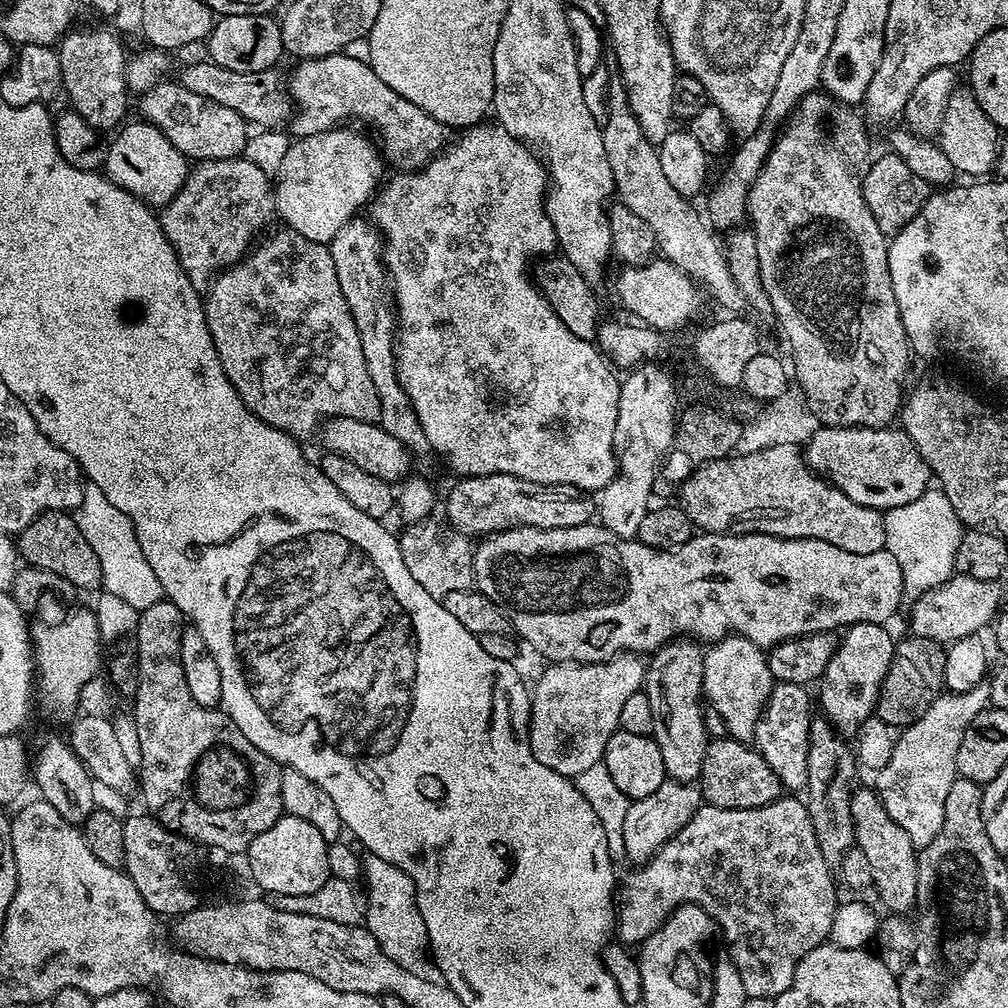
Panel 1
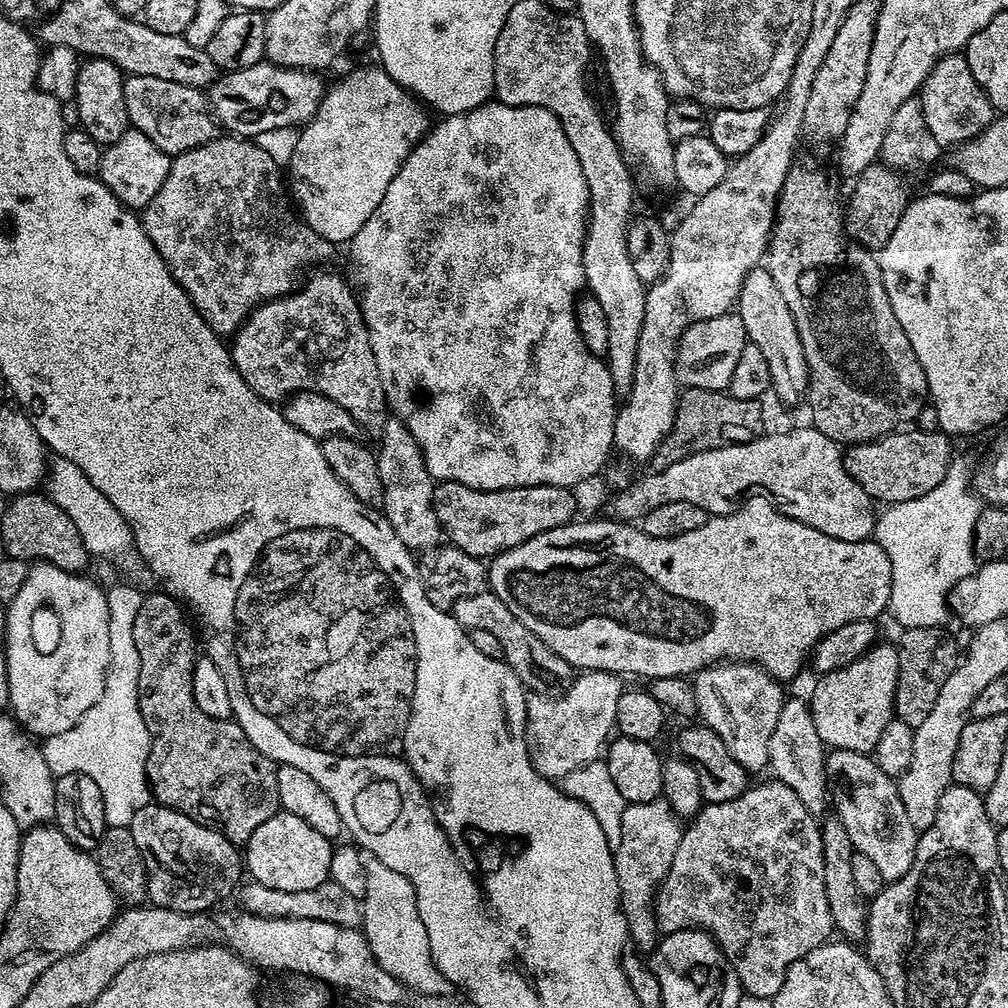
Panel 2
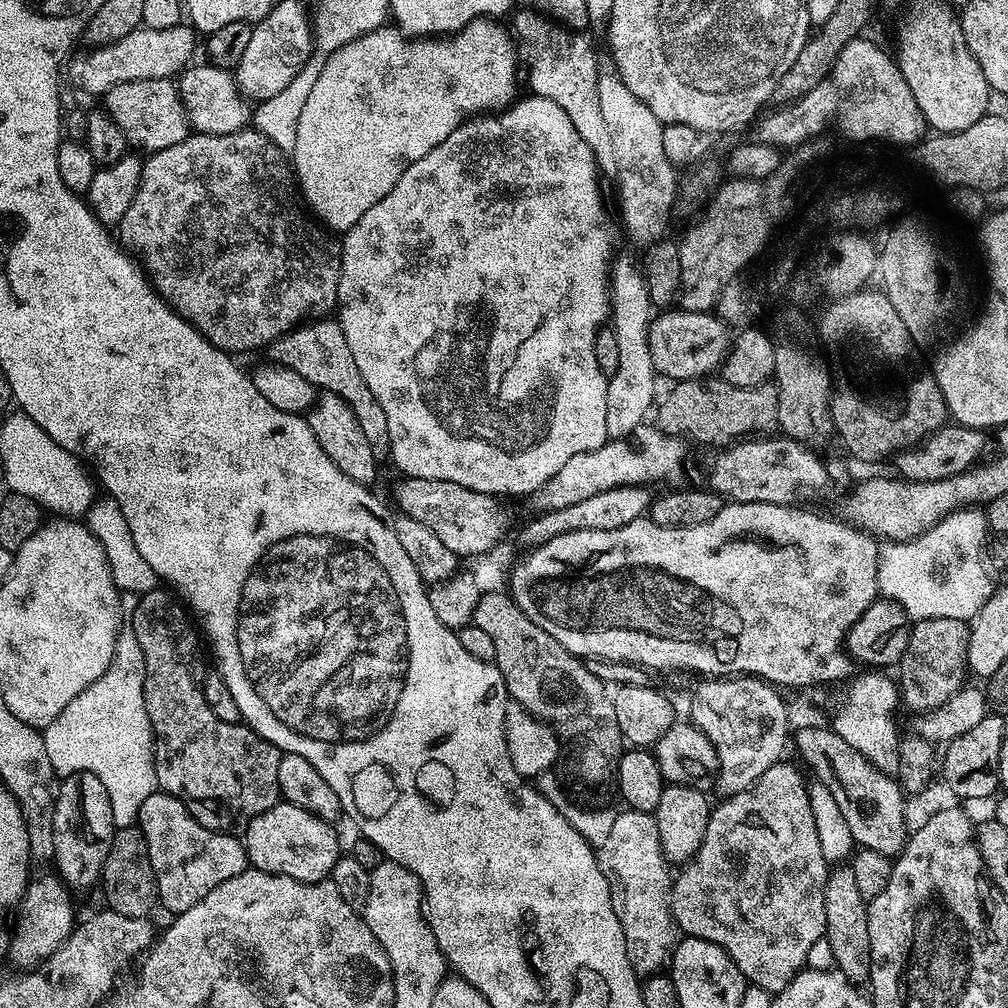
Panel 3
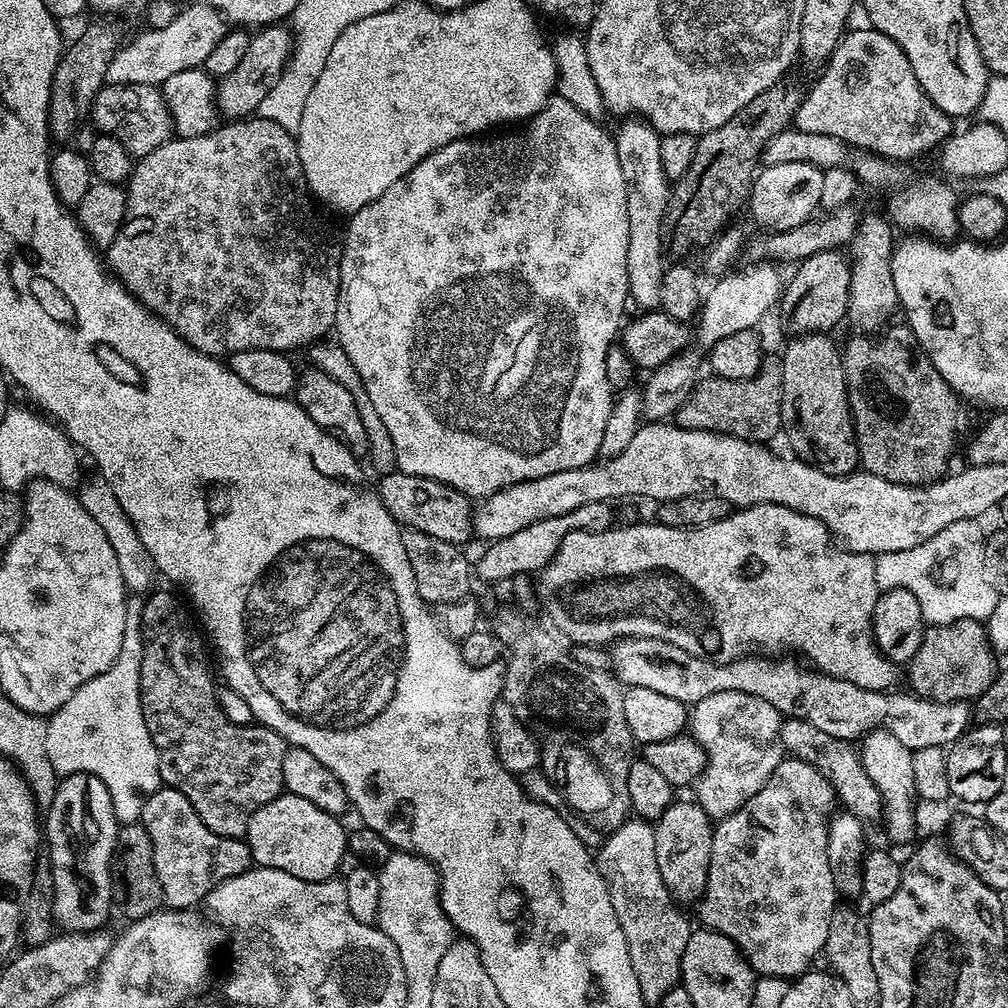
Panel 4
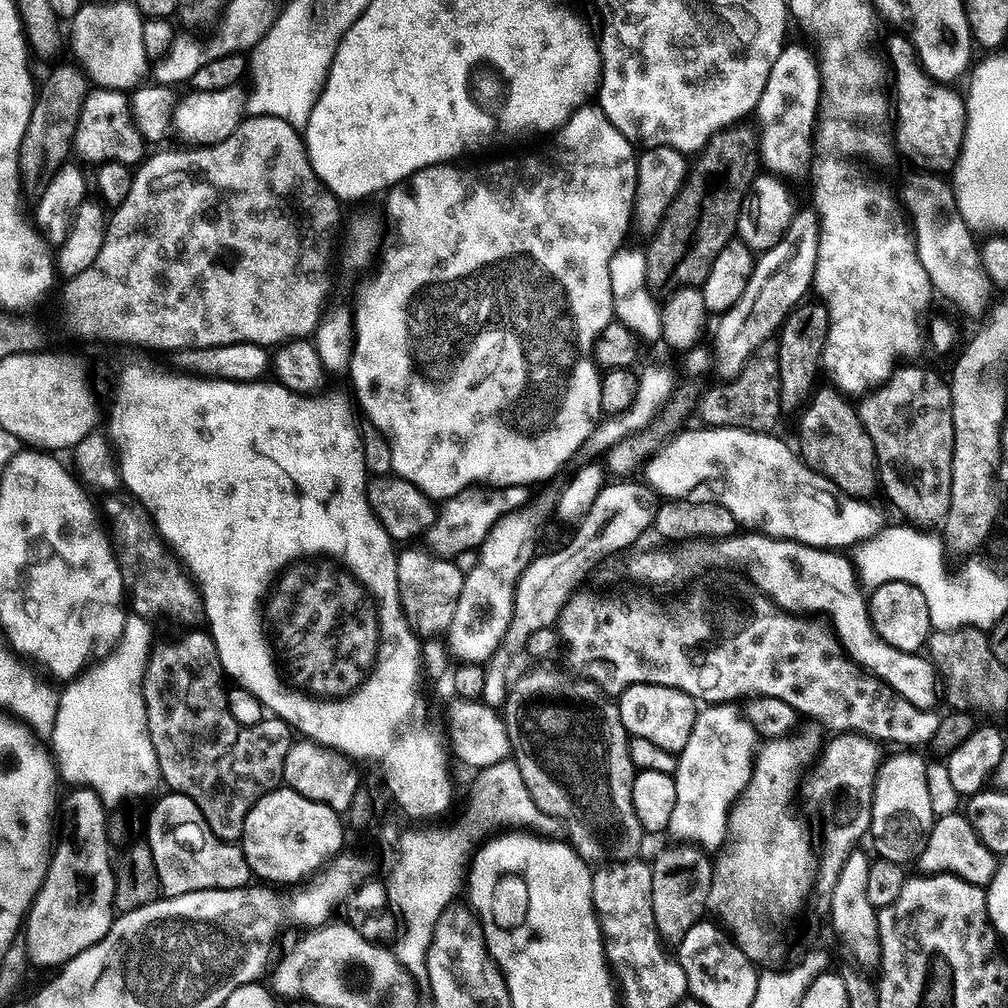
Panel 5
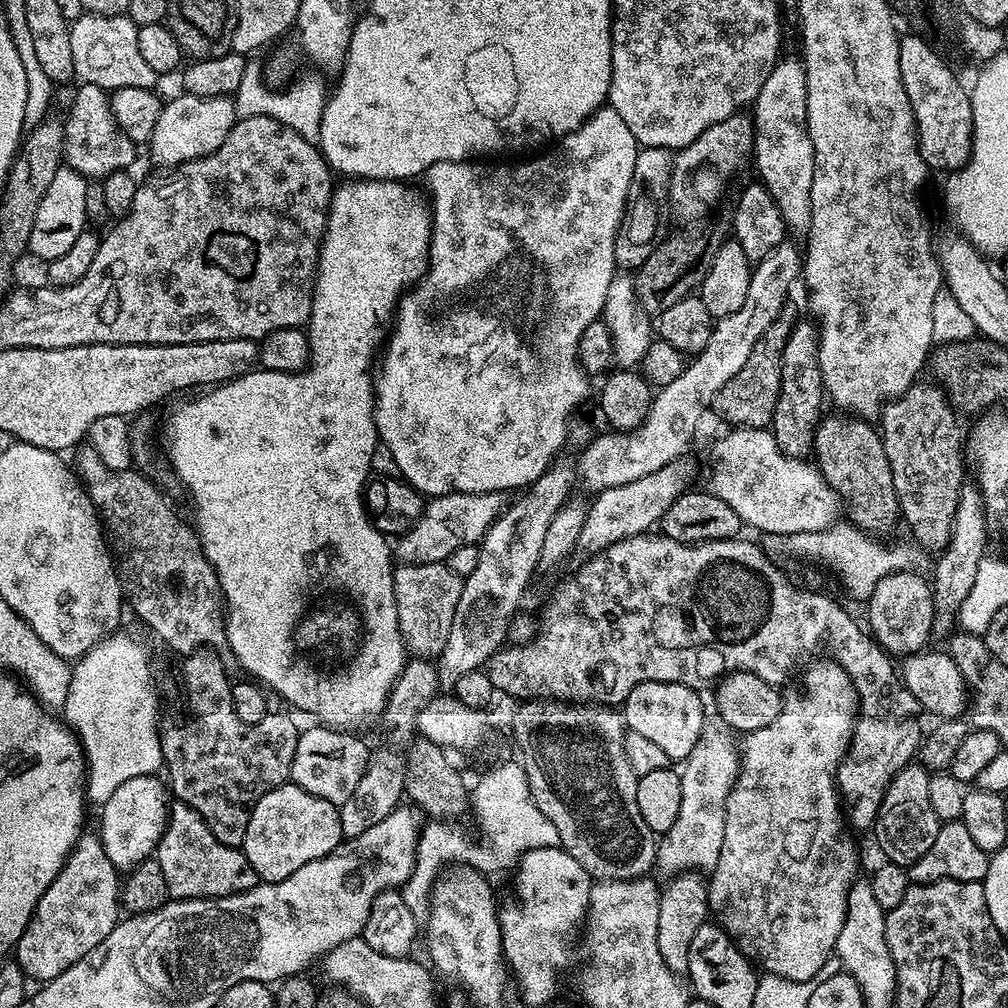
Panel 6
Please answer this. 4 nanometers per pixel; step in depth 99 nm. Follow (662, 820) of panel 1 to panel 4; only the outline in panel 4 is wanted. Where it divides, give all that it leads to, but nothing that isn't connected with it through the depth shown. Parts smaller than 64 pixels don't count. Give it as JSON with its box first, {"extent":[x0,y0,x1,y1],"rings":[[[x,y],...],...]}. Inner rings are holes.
{"extent":[594,818,690,1006],"rings":[[[630,818],[607,833],[594,856],[596,868],[608,887],[613,914],[628,947],[633,974],[648,1006],[659,1005],[660,999],[681,983],[680,959],[690,935],[690,927],[683,914],[675,912],[677,909],[662,882],[662,876],[658,874],[652,830],[653,825],[649,821]]]}

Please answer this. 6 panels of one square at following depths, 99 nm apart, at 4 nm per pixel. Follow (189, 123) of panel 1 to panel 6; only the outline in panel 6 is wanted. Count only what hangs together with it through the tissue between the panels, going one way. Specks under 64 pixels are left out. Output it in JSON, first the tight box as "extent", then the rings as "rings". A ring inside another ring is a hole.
{"extent":[64,83,138,181],"rings":[[[81,83],[72,96],[72,109],[64,125],[64,164],[85,178],[103,181],[105,176],[131,169],[136,160],[138,146],[124,131],[112,113],[112,102],[105,89]]]}

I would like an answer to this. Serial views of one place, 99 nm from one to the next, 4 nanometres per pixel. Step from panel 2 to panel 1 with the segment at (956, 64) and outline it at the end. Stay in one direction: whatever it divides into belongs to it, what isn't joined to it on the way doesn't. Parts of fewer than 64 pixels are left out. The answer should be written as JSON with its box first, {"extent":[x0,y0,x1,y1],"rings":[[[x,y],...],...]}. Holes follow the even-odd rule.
{"extent":[938,86,1001,178],"rings":[[[958,86],[954,89],[946,102],[946,114],[942,114],[942,126],[938,133],[940,149],[946,158],[950,158],[950,166],[954,166],[964,178],[987,177],[995,169],[1001,139],[1001,129],[986,118],[986,110],[978,106],[978,98],[974,98],[971,87]]]}

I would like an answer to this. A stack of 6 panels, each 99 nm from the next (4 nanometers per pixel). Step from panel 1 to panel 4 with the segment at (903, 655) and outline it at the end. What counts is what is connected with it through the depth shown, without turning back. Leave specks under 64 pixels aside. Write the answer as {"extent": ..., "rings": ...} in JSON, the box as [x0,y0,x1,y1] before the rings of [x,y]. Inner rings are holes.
{"extent":[906,618,998,704],"rings":[[[962,618],[949,624],[925,627],[922,642],[914,658],[906,665],[908,680],[912,683],[911,691],[937,700],[939,704],[951,700],[975,701],[996,677],[998,665],[995,658],[994,649],[988,643],[988,629],[979,620]]]}

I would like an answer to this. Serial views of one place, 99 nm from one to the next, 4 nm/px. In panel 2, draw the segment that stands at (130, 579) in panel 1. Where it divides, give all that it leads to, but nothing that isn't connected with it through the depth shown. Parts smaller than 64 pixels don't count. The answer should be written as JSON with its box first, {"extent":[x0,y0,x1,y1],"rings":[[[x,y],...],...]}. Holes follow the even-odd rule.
{"extent":[46,456,142,572],"rings":[[[56,456],[51,461],[50,471],[46,476],[46,494],[58,506],[62,506],[74,526],[78,526],[78,534],[82,534],[86,542],[89,557],[96,559],[97,556],[100,560],[120,564],[128,572],[142,568],[140,554],[132,539],[132,528],[126,518],[122,518],[118,510],[114,510],[114,502],[110,502],[110,498],[106,498],[106,494],[102,494],[102,490],[98,490],[98,486],[94,486],[94,482],[90,482],[90,478],[86,478],[86,474],[78,470],[78,466],[74,466],[74,462],[61,456]]]}

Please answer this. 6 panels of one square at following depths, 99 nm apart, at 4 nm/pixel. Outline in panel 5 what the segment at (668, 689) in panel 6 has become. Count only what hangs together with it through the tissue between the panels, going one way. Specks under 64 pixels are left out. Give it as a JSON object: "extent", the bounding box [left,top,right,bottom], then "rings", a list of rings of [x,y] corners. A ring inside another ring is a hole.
{"extent":[618,684,698,753],"rings":[[[635,684],[619,693],[618,703],[629,737],[646,738],[667,752],[680,753],[690,738],[690,730],[694,730],[698,704],[682,690],[657,684]]]}

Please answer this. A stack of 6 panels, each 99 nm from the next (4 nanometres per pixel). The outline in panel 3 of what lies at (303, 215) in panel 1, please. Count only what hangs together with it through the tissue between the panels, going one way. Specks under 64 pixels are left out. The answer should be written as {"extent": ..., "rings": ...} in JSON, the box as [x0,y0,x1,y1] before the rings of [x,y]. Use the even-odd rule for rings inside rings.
{"extent":[290,21,518,234],"rings":[[[473,21],[456,37],[447,39],[450,41],[445,44],[444,52],[428,52],[427,44],[429,43],[424,40],[405,40],[406,42],[404,42],[402,39],[404,38],[395,27],[385,26],[375,28],[373,32],[363,33],[355,40],[351,40],[349,44],[342,45],[337,52],[331,53],[325,59],[322,70],[318,74],[318,82],[314,82],[314,90],[310,90],[310,95],[306,97],[306,106],[302,106],[302,115],[298,118],[298,142],[294,142],[294,150],[290,154],[290,160],[294,165],[294,175],[298,181],[299,191],[302,193],[303,203],[311,209],[315,219],[321,225],[331,229],[333,233],[343,234],[349,228],[353,228],[358,222],[358,218],[362,218],[362,214],[366,214],[366,210],[370,210],[370,206],[374,206],[374,202],[382,202],[382,198],[386,198],[386,194],[390,194],[396,177],[408,165],[418,158],[430,154],[430,150],[434,150],[434,146],[438,146],[438,142],[446,142],[446,138],[450,138],[453,130],[466,117],[483,110],[507,107],[517,99],[516,68],[518,72],[518,57],[509,29],[505,25],[503,28],[500,22]]]}

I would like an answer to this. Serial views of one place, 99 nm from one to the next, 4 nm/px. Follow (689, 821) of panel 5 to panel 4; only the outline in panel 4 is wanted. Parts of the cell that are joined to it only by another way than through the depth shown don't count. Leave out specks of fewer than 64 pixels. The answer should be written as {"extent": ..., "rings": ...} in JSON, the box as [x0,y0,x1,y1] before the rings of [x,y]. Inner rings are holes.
{"extent":[691,692,786,818],"rings":[[[745,692],[710,694],[710,698],[702,698],[702,702],[698,702],[691,709],[691,735],[700,743],[702,750],[708,756],[704,770],[694,785],[696,791],[694,800],[707,816],[723,818],[734,814],[734,810],[738,810],[747,800],[754,798],[758,790],[762,790],[770,774],[786,756],[784,743],[780,740],[781,723],[782,713],[774,706],[770,706],[770,702],[762,702],[762,698]]]}

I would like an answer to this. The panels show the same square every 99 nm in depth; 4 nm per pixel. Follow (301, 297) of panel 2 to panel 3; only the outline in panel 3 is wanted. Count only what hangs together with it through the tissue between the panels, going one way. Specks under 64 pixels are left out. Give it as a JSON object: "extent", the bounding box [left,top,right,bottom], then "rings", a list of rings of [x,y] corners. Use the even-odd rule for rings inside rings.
{"extent":[266,318,390,454],"rings":[[[324,318],[301,323],[273,340],[266,348],[267,359],[302,374],[306,382],[316,385],[327,395],[342,398],[342,402],[354,410],[354,418],[358,418],[358,426],[362,426],[372,449],[378,454],[387,453],[390,449],[390,425],[386,422],[382,405],[378,403],[378,398],[374,398],[374,394],[370,394],[370,386],[366,386],[358,365],[354,363],[354,354],[350,354],[350,345],[346,343],[346,334],[339,323],[335,319],[320,319]]]}

